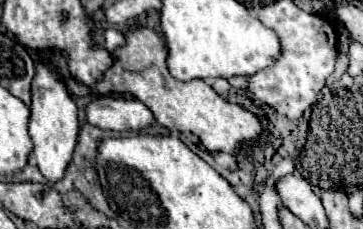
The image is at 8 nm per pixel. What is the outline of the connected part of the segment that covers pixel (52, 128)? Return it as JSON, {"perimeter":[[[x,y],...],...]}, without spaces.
{"perimeter":[[[41,62],[37,64],[37,74],[33,80],[33,104],[31,104],[31,120],[29,134],[33,140],[33,162],[39,172],[47,178],[47,182],[57,182],[63,178],[65,168],[71,162],[73,148],[77,144],[79,122],[77,122],[77,106],[71,100],[63,80],[55,72],[53,64]]]}

